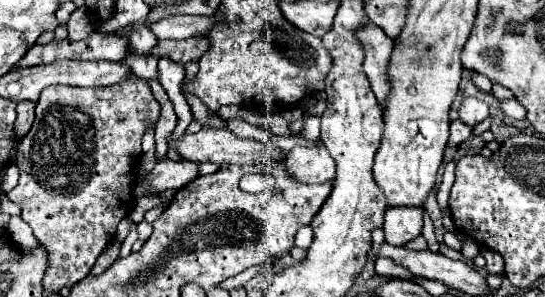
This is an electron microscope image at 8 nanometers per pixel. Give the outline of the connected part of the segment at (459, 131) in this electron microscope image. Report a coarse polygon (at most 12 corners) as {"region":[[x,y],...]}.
{"region":[[463,121],[451,123],[449,147],[457,147],[473,133]]}

